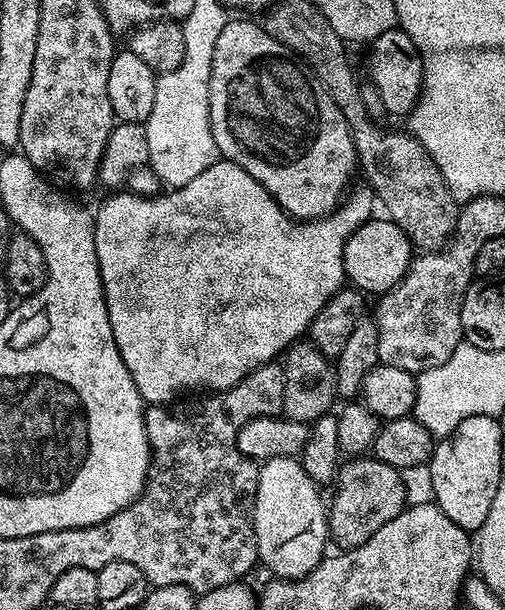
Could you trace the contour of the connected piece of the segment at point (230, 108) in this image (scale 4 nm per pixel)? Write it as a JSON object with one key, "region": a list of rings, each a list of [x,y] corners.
{"region":[[[230,18],[215,40],[209,82],[209,120],[220,158],[251,173],[291,219],[308,221],[330,215],[345,198],[353,170],[356,172],[359,167],[353,134],[343,113],[339,113],[339,105],[319,85],[313,70],[267,34],[260,22]]]}

